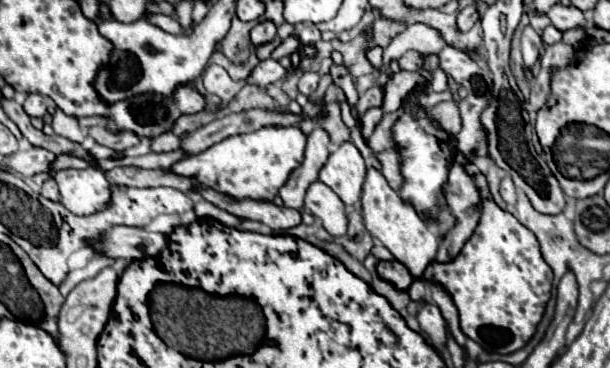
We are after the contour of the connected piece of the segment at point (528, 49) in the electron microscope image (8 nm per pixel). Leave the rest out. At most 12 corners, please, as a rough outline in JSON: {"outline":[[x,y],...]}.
{"outline":[[532,26],[522,34],[522,56],[528,70],[538,62],[540,34]]}

